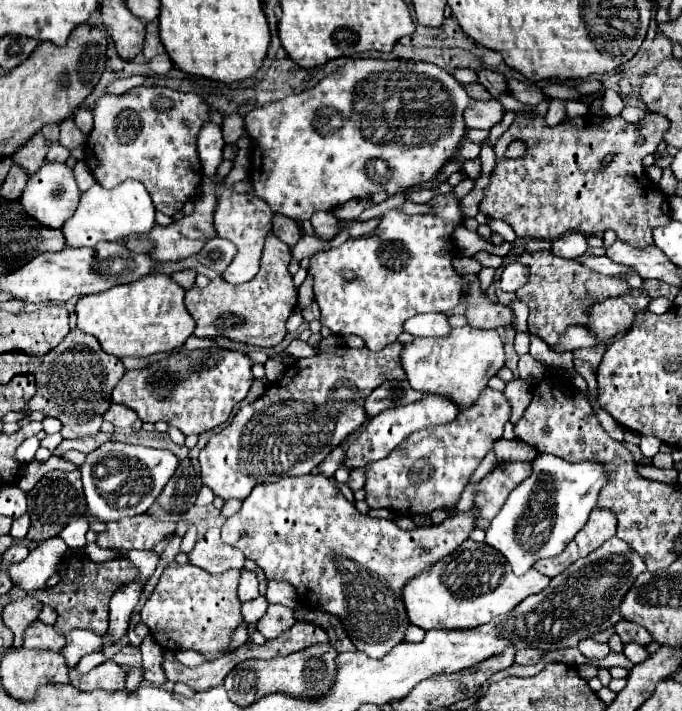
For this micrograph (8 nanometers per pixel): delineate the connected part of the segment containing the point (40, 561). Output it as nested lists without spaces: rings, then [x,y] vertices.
[[[60,538],[44,540],[28,554],[24,562],[10,566],[9,575],[13,584],[26,592],[46,588],[46,580],[54,574],[54,566],[60,564],[60,558],[66,550],[68,546]]]

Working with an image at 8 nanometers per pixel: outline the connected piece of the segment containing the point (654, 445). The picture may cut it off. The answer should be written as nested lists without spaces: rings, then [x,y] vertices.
[[[644,434],[640,440],[640,448],[646,458],[652,458],[654,454],[658,454],[660,446],[662,446],[662,440],[656,434]]]

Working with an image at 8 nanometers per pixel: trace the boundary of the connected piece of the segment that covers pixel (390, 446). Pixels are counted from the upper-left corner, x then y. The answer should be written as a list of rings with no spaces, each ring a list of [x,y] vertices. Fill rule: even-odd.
[[[426,394],[418,402],[410,402],[410,404],[404,404],[404,406],[398,406],[398,408],[388,408],[388,410],[380,412],[376,418],[372,418],[370,424],[366,426],[366,430],[348,446],[344,466],[346,468],[360,468],[368,462],[386,458],[408,434],[412,434],[416,430],[422,430],[422,428],[452,422],[456,418],[456,414],[458,414],[458,404],[448,400],[446,396],[438,396],[438,394]]]

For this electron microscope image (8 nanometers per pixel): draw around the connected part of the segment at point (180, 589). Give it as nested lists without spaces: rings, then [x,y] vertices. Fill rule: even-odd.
[[[170,562],[164,570],[164,574],[160,576],[160,582],[156,586],[156,590],[152,592],[152,596],[148,598],[148,602],[144,604],[144,608],[140,610],[142,622],[150,628],[152,638],[170,652],[178,652],[178,650],[196,650],[200,652],[206,660],[216,660],[222,658],[228,652],[230,640],[234,630],[238,628],[238,624],[244,620],[240,614],[240,600],[236,594],[238,588],[238,578],[240,578],[240,570],[226,570],[222,574],[208,574],[204,568],[198,568],[194,564],[178,564],[178,562]]]

